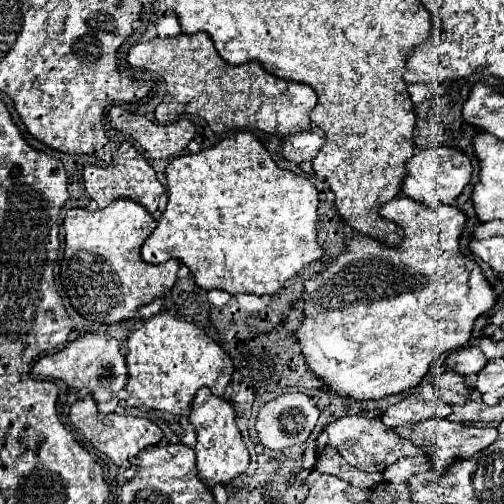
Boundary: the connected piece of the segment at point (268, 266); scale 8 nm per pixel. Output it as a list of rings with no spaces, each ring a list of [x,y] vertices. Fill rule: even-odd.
[[[236,131],[218,145],[170,159],[164,175],[168,205],[158,227],[142,245],[146,263],[158,265],[168,259],[180,259],[202,289],[222,289],[230,295],[274,295],[300,269],[322,257],[322,249],[316,243],[316,187],[308,177],[276,167],[270,153],[250,131]]]

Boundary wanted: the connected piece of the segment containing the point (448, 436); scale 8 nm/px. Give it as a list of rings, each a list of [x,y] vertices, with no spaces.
[[[424,419],[418,423],[408,423],[404,427],[392,427],[392,431],[402,439],[408,437],[408,441],[412,441],[414,445],[418,445],[418,435],[428,435],[428,437],[424,437],[426,443],[436,445],[436,451],[432,453],[434,467],[450,467],[452,463],[456,463],[456,459],[470,459],[474,453],[478,453],[484,447],[488,447],[490,443],[494,443],[496,435],[498,435],[498,431],[494,427],[478,429],[478,427],[468,427],[462,423],[452,423],[448,419]]]

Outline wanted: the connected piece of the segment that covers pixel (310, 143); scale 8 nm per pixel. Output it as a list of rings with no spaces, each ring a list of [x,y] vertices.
[[[306,131],[306,133],[296,133],[288,135],[284,139],[284,159],[292,163],[302,163],[302,161],[312,161],[318,149],[324,143],[324,133],[322,131]]]

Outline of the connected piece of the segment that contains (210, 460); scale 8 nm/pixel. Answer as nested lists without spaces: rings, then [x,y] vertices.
[[[202,387],[192,401],[188,419],[196,427],[196,447],[194,449],[196,449],[196,457],[198,457],[196,459],[198,475],[210,489],[216,485],[230,483],[234,477],[238,477],[240,473],[244,473],[248,469],[248,463],[250,463],[248,449],[236,427],[234,407],[226,399],[216,397],[216,395],[212,395],[212,391],[208,387]]]

